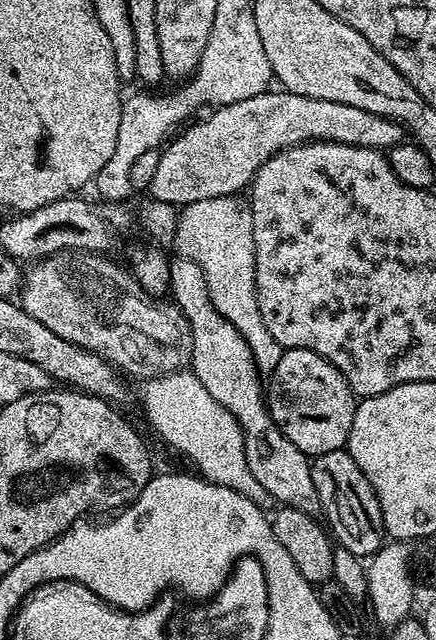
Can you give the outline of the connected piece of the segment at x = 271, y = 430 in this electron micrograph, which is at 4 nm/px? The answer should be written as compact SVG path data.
M177 255L170 260L169 270L171 279L168 292L173 295L172 304L181 310L191 326L191 372L199 379L199 383L203 383L203 387L207 387L211 399L215 399L219 407L227 407L227 411L235 415L243 431L243 451L247 455L247 467L251 475L255 475L255 483L268 491L278 506L320 514L321 500L319 491L315 491L315 479L311 479L310 458L299 451L274 423L269 414L263 374L251 355L251 347L247 347L247 339L235 331L233 324L223 319L219 311L215 311L215 305L211 303L211 295L207 291L203 267L191 259Z

